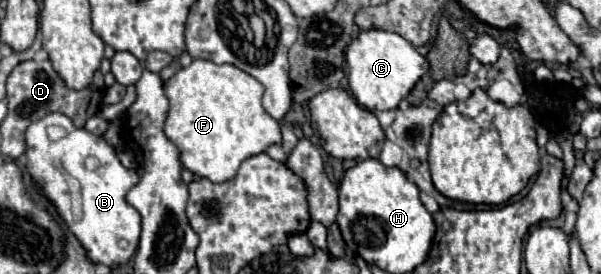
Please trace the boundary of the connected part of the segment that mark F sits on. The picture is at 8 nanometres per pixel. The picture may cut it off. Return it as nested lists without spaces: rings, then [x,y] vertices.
[[[194,59],[190,67],[182,67],[164,83],[164,93],[170,101],[166,137],[178,147],[182,167],[212,183],[232,179],[244,159],[282,139],[280,125],[262,109],[262,83],[234,65]]]

